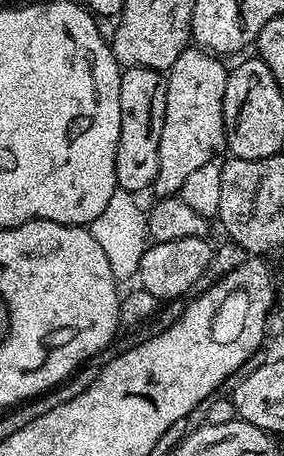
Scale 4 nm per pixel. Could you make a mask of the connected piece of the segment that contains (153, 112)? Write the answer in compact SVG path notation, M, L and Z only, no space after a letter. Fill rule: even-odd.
M128 67L122 70L122 79L120 80L120 140L116 148L116 180L119 190L129 190L139 192L138 190L149 191L156 180L156 168L160 164L160 132L164 128L164 108L168 104L168 88L166 87L166 74L161 70L153 70L148 67Z

